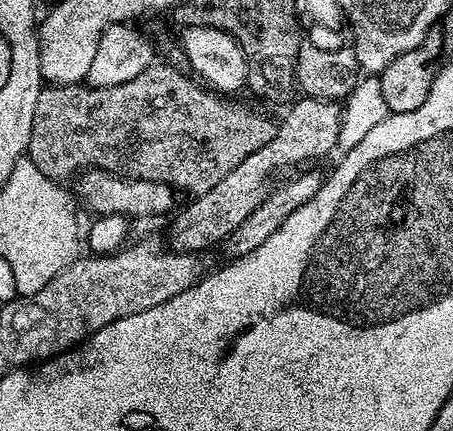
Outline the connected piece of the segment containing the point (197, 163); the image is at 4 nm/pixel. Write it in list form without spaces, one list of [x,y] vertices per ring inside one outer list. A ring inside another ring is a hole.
[[[162,60],[156,61],[149,68],[145,68],[145,72],[141,72],[141,76],[133,76],[133,80],[125,80],[125,84],[113,84],[112,86],[87,84],[57,86],[47,84],[44,85],[41,96],[37,96],[35,132],[29,147],[29,157],[31,161],[37,164],[37,168],[41,168],[41,172],[45,172],[45,176],[49,176],[60,184],[66,183],[68,181],[66,178],[72,177],[71,179],[74,179],[80,172],[88,168],[94,168],[96,170],[107,170],[111,174],[118,174],[120,178],[140,178],[150,182],[164,182],[165,185],[174,188],[176,191],[182,192],[184,190],[187,196],[198,196],[209,192],[209,188],[213,188],[213,184],[225,180],[225,176],[229,176],[229,172],[233,172],[233,168],[237,168],[237,164],[241,164],[241,160],[253,156],[253,152],[257,152],[257,148],[265,148],[265,144],[269,144],[269,140],[273,140],[275,135],[276,119],[266,118],[263,114],[257,114],[255,111],[231,101],[235,100],[212,92],[206,85],[200,84],[198,86],[189,75],[182,74],[175,66],[166,66]]]

